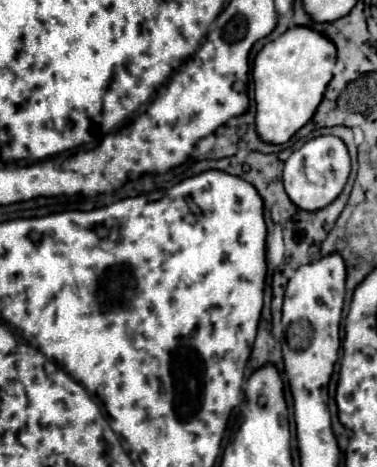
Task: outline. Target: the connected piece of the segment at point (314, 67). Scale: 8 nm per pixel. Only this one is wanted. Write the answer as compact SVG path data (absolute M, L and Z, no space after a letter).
M290 27L284 35L264 45L254 59L256 129L262 141L286 143L316 113L336 65L334 43L310 27Z

